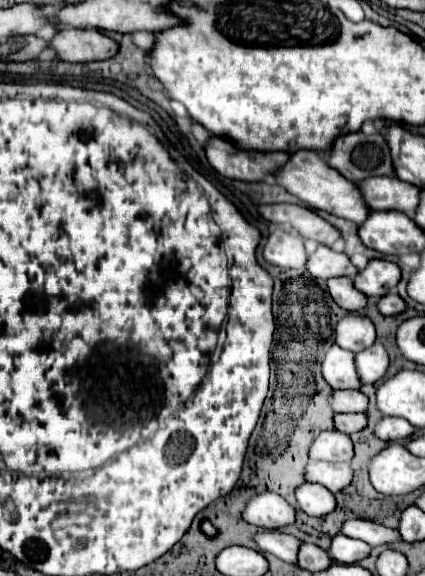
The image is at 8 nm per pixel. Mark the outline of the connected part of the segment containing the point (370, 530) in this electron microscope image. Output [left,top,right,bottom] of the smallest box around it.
[340,519,400,547]

